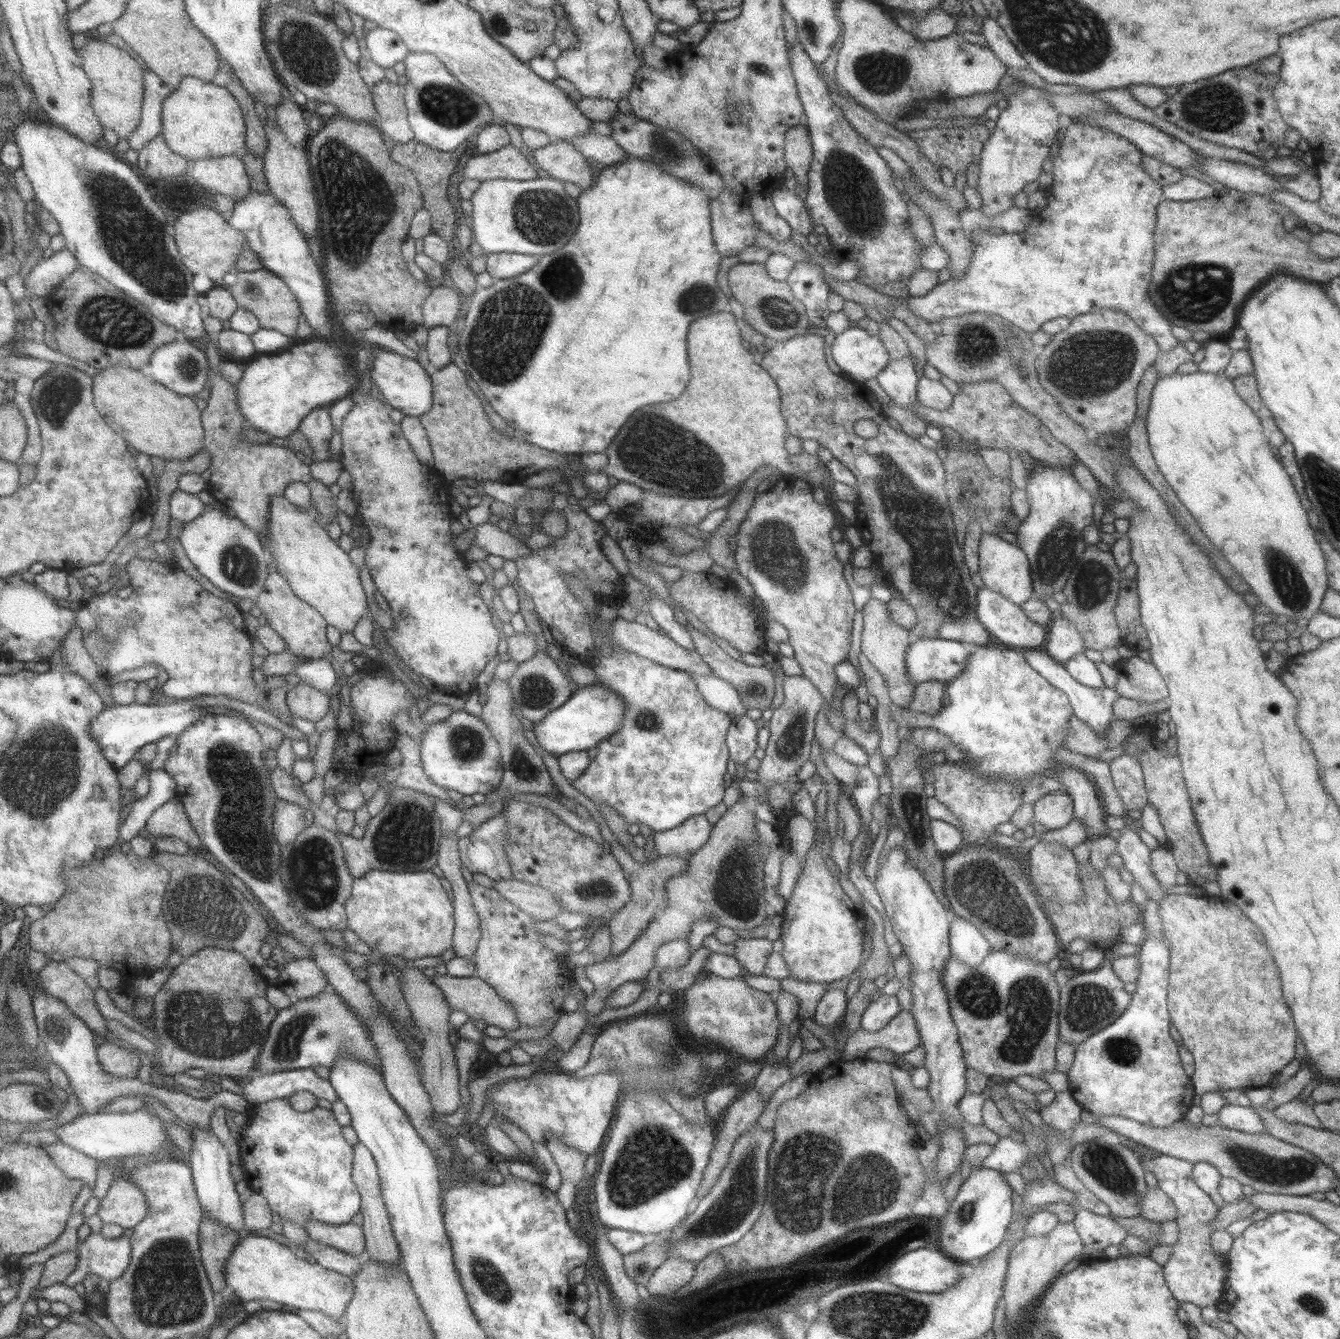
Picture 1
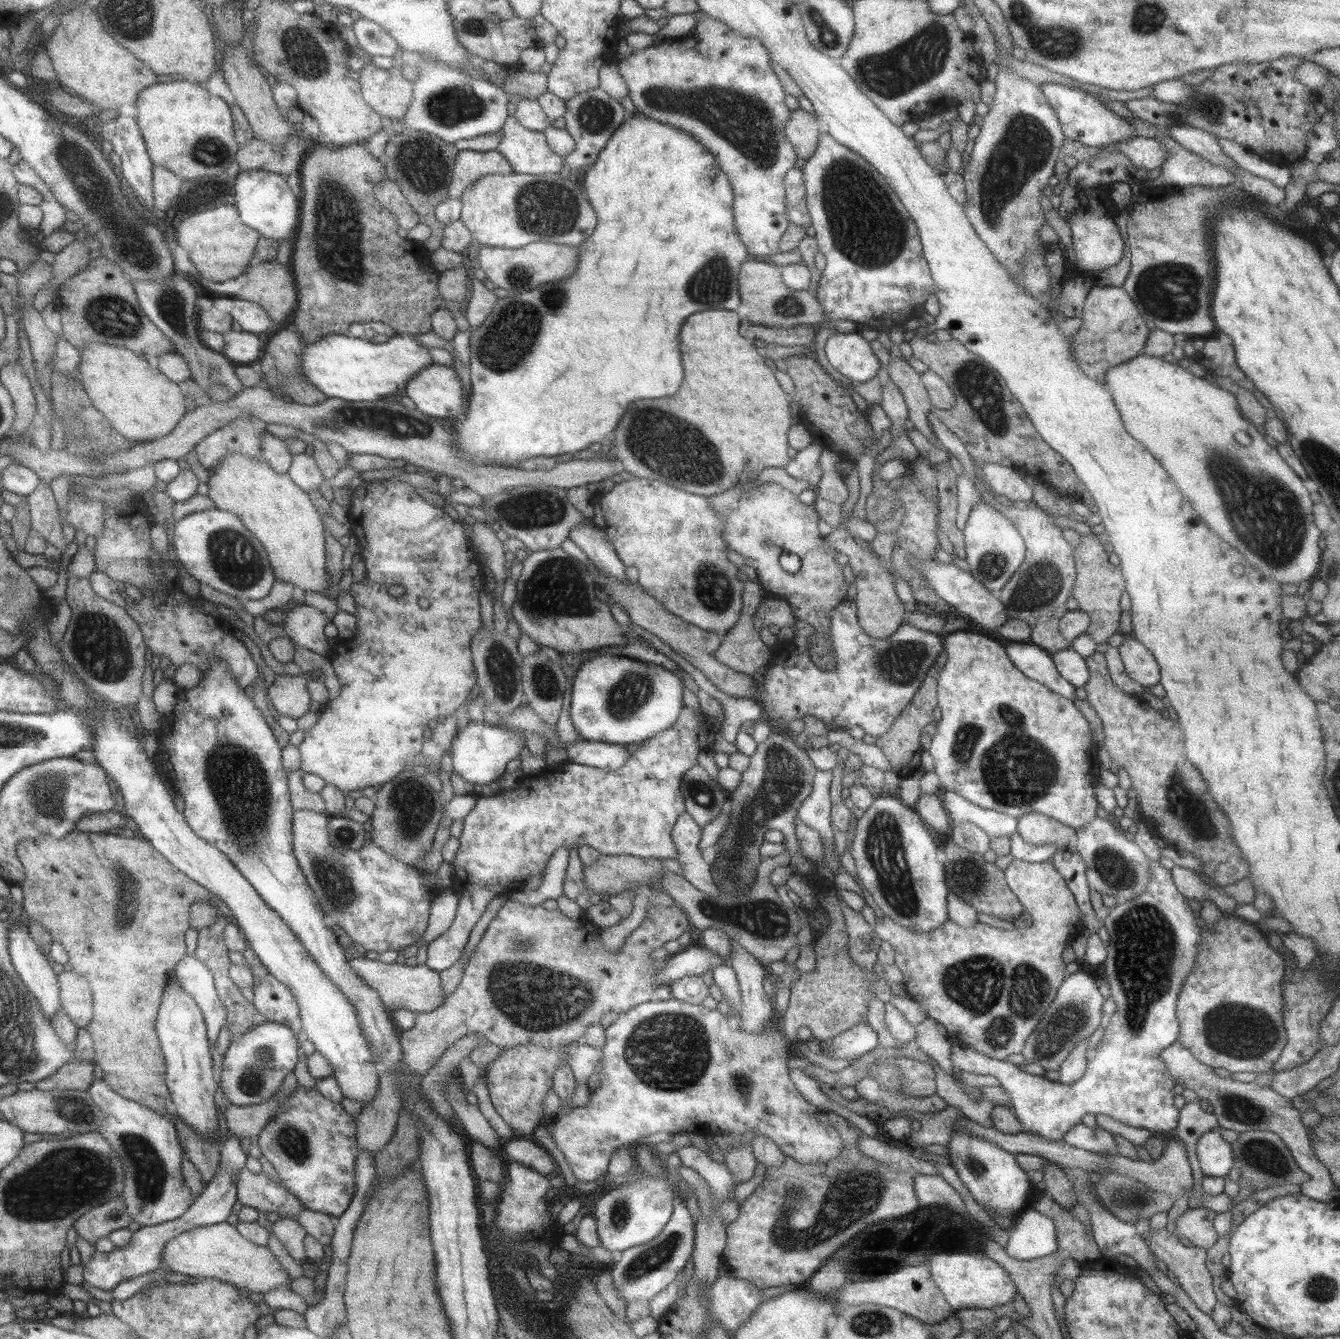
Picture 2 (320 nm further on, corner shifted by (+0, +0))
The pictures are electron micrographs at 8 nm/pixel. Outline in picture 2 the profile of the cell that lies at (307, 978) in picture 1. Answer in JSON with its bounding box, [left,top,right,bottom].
[252,974,299,1025]

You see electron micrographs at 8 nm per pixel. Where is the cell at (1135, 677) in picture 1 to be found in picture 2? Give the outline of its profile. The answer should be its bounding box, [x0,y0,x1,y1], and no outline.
[1118,634,1160,687]

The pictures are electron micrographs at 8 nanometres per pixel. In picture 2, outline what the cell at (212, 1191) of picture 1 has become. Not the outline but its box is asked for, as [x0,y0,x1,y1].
[158,971,219,1140]

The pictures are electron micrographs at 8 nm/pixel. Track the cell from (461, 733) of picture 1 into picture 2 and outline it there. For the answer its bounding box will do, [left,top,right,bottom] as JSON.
[450,721,525,784]

